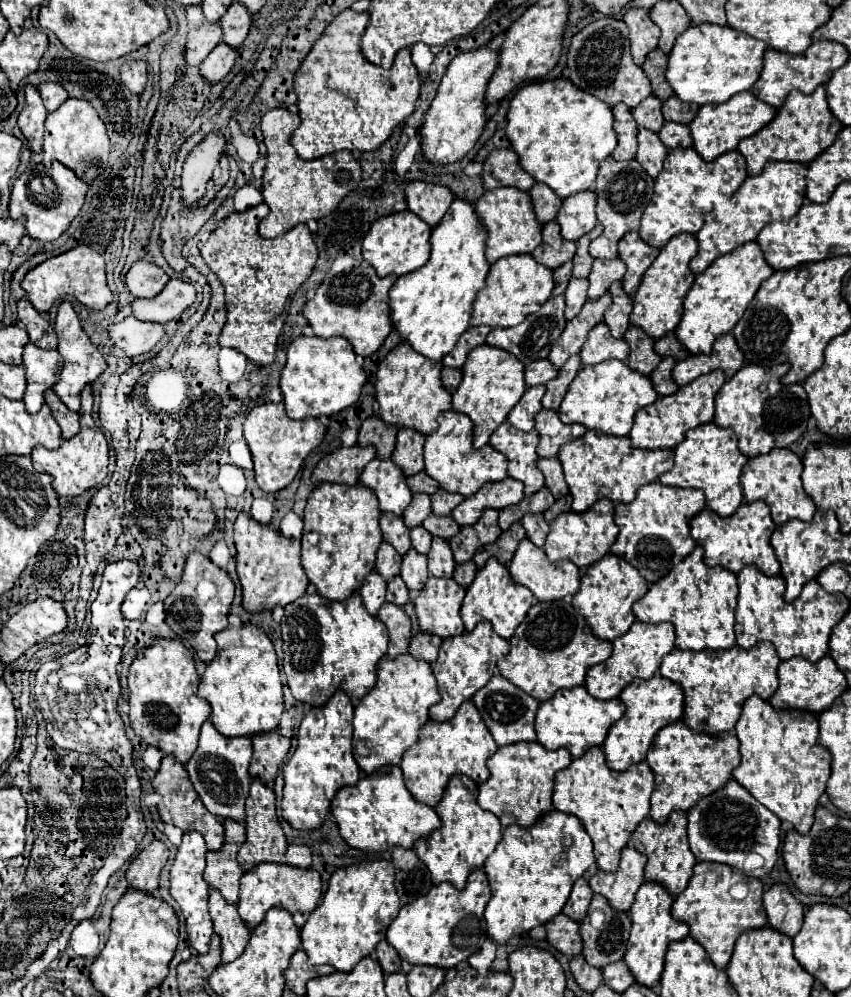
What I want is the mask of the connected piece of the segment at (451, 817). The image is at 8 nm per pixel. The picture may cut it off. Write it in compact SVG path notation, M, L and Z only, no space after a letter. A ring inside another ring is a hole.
M453 775L449 779L441 801L435 805L435 811L441 819L441 827L433 833L415 841L415 851L419 859L427 865L433 883L453 883L457 889L465 887L467 875L473 869L479 869L485 859L495 851L501 839L501 823L493 813L481 809L477 803L477 783L467 775Z

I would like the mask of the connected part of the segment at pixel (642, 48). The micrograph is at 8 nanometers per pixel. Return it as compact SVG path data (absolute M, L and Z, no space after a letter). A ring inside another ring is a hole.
M631 7L625 13L625 23L629 25L629 39L631 39L631 53L637 65L643 65L645 55L657 47L659 41L659 27L653 23L653 19L649 17L647 9L639 9L639 7Z

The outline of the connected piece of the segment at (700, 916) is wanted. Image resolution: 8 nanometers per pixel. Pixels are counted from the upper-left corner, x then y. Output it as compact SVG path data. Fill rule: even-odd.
M695 863L693 867L693 877L689 879L687 889L675 899L671 915L677 921L685 921L689 925L689 935L701 943L705 947L705 951L709 953L711 961L715 963L715 967L725 969L731 953L733 953L733 943L737 941L737 937L747 931L747 929L755 929L755 927L765 927L767 925L767 913L763 911L763 883L755 877L747 877L743 875L743 871L727 867L723 863ZM737 883L747 883L749 893L743 901L737 901L731 897L729 889Z

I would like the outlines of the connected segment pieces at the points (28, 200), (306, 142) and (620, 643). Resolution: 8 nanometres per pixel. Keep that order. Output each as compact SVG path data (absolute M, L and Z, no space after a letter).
M53 161L47 169L27 167L11 187L9 201L9 217L21 219L25 217L25 229L33 239L44 243L58 239L67 229L67 225L79 213L87 193L87 183L77 179L73 171L69 171L63 163Z
M353 9L339 13L315 41L313 49L295 73L301 125L293 131L291 143L301 159L319 159L339 149L373 151L385 143L393 129L415 109L421 79L411 61L411 51L401 49L395 55L391 69L369 63L361 53L361 37L367 23L369 13L359 13Z
M635 621L629 631L613 641L613 653L607 661L591 667L587 671L585 687L587 691L597 697L597 699L613 699L619 697L619 693L633 681L633 679L651 679L661 665L663 655L675 649L675 631L671 623L657 623L657 625L647 625L643 621Z

